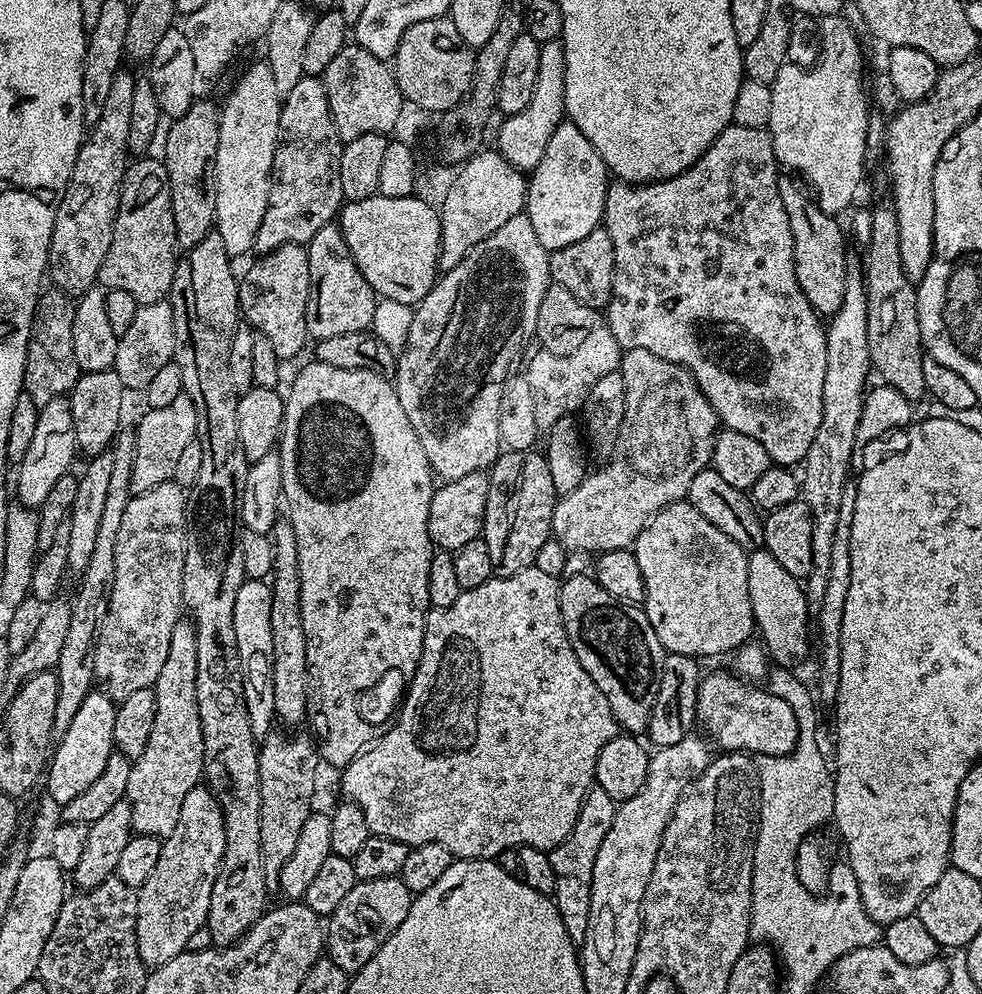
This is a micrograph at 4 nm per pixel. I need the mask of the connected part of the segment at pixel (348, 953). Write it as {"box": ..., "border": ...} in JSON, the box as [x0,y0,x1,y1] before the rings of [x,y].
{"box":[326,876,414,974],"border":[[[399,876],[390,878],[374,878],[356,883],[354,890],[346,894],[346,898],[338,910],[334,910],[326,920],[326,956],[334,962],[334,966],[342,966],[342,970],[355,974],[378,954],[378,950],[406,922],[406,914],[410,914],[410,906],[414,893],[406,890]]]}

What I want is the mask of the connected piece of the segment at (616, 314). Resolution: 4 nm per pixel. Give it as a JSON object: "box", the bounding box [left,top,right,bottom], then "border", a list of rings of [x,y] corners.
{"box":[602,123,828,466],"border":[[[731,123],[727,128],[722,130],[722,134],[718,134],[718,138],[714,138],[712,145],[700,155],[698,162],[694,162],[694,166],[690,166],[685,172],[678,174],[674,178],[670,178],[669,180],[655,180],[652,184],[609,183],[602,227],[610,234],[610,242],[614,242],[614,286],[612,287],[612,297],[606,309],[606,315],[608,315],[606,326],[614,334],[614,338],[618,338],[621,349],[650,350],[650,354],[658,354],[658,358],[666,358],[666,362],[674,362],[687,368],[692,373],[692,377],[695,378],[696,384],[702,390],[702,394],[710,402],[712,409],[716,411],[717,421],[725,429],[741,431],[742,434],[748,434],[755,441],[760,442],[764,447],[763,455],[769,456],[773,465],[796,466],[803,461],[805,454],[810,450],[810,442],[814,442],[814,434],[818,434],[818,425],[822,423],[822,382],[826,382],[826,346],[828,345],[828,333],[825,321],[822,319],[820,313],[814,310],[814,306],[810,306],[806,294],[798,286],[796,263],[794,262],[794,238],[790,234],[790,218],[786,218],[786,206],[782,206],[782,194],[780,193],[781,173],[779,171],[776,172],[776,168],[778,169],[778,161],[774,154],[772,135],[768,132],[767,128],[751,128],[750,126],[738,126]]]}

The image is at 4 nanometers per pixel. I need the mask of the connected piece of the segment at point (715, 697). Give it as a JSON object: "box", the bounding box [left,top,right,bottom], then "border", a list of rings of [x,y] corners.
{"box":[696,672,798,757],"border":[[[729,672],[707,673],[700,678],[696,718],[699,727],[712,735],[711,743],[716,743],[721,753],[745,751],[757,757],[784,756],[794,751],[798,718],[794,718],[790,702],[782,702],[772,692]]]}

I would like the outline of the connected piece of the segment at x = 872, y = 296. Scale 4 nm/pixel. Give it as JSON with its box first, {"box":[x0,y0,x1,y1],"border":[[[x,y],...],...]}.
{"box":[863,202,925,402],"border":[[[884,202],[871,209],[873,229],[866,245],[868,257],[863,257],[864,282],[868,289],[868,317],[866,318],[866,342],[870,342],[870,362],[872,372],[880,375],[879,379],[888,384],[898,394],[902,394],[913,402],[925,399],[924,379],[922,378],[922,362],[925,358],[924,343],[920,337],[918,326],[918,306],[916,305],[916,284],[908,279],[902,266],[902,254],[898,250],[898,218],[891,203]]]}

